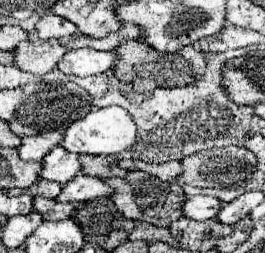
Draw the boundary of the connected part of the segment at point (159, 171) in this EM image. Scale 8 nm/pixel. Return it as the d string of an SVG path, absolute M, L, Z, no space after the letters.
M134 160L134 168L138 170L144 170L160 180L172 180L172 178L178 178L180 176L180 168L182 168L182 162L180 160L170 160L170 162L164 162L164 164L148 164L148 162L136 162Z

